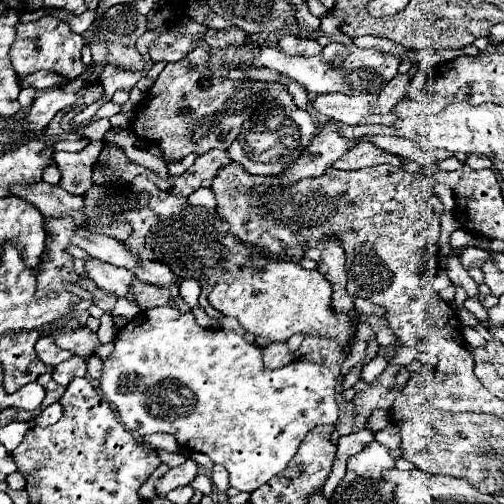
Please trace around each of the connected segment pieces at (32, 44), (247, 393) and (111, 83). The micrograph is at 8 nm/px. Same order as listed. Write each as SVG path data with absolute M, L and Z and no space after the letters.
M42 18L40 22L28 22L28 24L16 24L16 40L10 46L10 60L12 68L18 76L26 76L38 70L50 70L58 74L64 82L70 82L78 76L84 76L88 72L88 66L82 64L82 48L86 44L83 37L70 30L67 24L56 18Z
M162 306L162 308L154 308L154 310L144 310L134 320L130 320L124 328L120 328L116 332L114 352L112 352L112 356L108 360L104 360L104 370L102 370L102 378L100 378L100 390L116 406L116 410L120 414L120 420L126 426L126 430L138 432L140 436L154 434L154 432L166 432L166 434L176 436L176 440L178 440L178 444L182 448L188 446L188 450L202 452L202 454L210 456L216 464L222 464L228 470L228 474L230 474L230 486L240 490L240 492L254 492L258 486L266 484L270 478L274 478L278 472L282 472L288 466L288 462L292 460L292 456L296 454L296 450L300 448L302 440L306 438L306 434L312 428L322 426L322 424L334 424L338 420L336 378L334 378L334 374L332 374L332 370L328 366L306 362L306 360L294 360L294 362L290 362L284 368L266 372L264 366L262 366L262 350L252 346L244 336L240 336L240 334L236 334L232 330L208 330L208 328L202 328L202 326L196 324L192 312L182 314L174 306Z
M111 64L106 65L101 79L102 87L106 87L104 89L105 98L103 101L94 103L91 107L89 106L89 110L98 110L103 104L111 101L118 87L119 89L124 88L131 90L141 78L146 76L146 71L126 72L118 70Z

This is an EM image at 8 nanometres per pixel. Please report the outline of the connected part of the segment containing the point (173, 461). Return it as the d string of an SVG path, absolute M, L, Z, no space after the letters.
M158 452L158 456L160 456L160 460L162 460L162 464L166 464L166 466L170 466L170 468L174 468L174 466L180 466L180 464L184 464L186 462L186 456L184 454L170 454L170 452Z

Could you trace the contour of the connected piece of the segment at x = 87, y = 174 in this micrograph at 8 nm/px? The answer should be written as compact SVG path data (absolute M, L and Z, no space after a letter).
M90 142L82 152L56 152L54 158L58 162L58 170L62 174L58 186L70 194L86 194L92 188L92 166L98 158L104 142Z

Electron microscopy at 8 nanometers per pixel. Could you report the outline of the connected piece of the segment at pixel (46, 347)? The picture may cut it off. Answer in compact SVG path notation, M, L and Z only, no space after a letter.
M42 336L36 342L36 354L40 360L44 360L48 366L58 366L60 362L68 360L72 354L68 350L62 350L54 344L54 340L50 340L48 336Z

